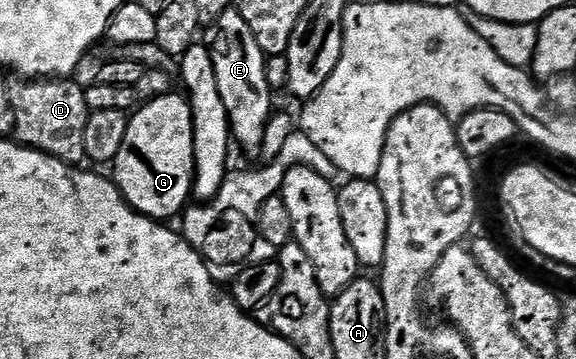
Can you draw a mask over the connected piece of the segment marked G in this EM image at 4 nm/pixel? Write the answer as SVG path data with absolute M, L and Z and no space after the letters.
M172 91L161 95L152 101L144 101L130 114L127 130L125 131L125 143L121 143L121 151L117 151L117 159L113 162L113 180L115 185L121 191L121 195L129 202L139 213L146 217L152 217L157 222L163 223L168 219L166 217L178 218L180 214L188 208L189 202L193 197L193 186L195 184L195 144L193 143L193 115L191 114L191 103L182 92Z

